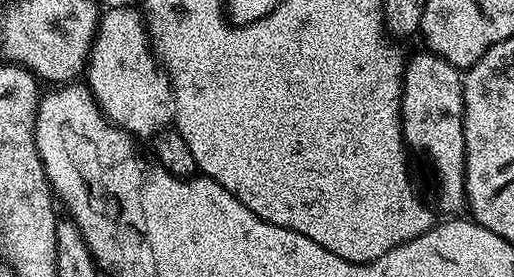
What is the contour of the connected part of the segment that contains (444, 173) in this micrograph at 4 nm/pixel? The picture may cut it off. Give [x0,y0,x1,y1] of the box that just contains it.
[402,50,467,214]

